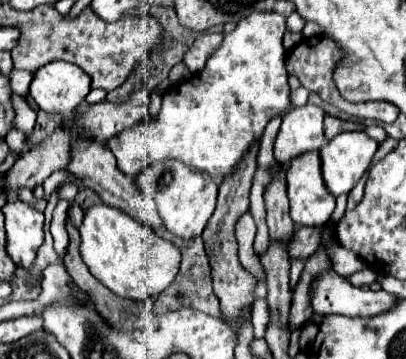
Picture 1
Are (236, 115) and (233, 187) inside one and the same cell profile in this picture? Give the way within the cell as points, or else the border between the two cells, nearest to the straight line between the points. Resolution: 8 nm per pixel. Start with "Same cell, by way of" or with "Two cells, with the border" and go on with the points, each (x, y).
Two cells, with the border (219, 183), (235, 171), (236, 164), (240, 163), (248, 148), (256, 140), (260, 139)

